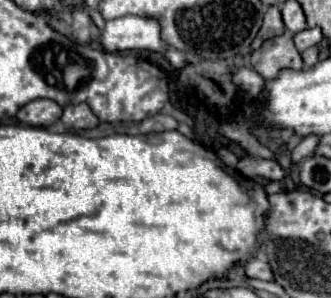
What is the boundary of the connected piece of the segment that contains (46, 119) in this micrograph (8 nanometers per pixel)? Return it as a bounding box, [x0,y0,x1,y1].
[18,99,62,127]

